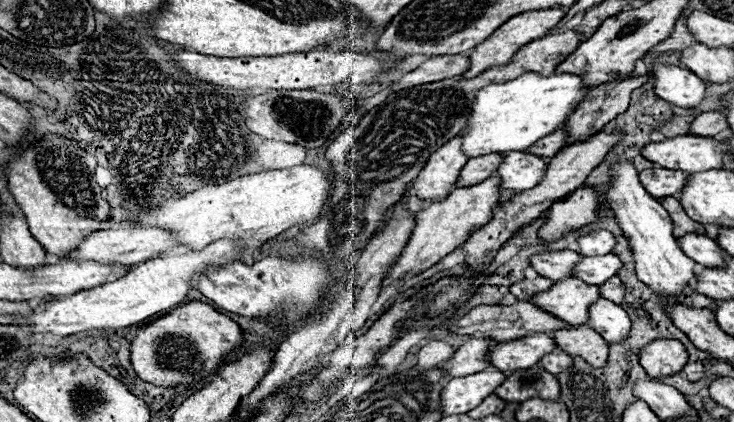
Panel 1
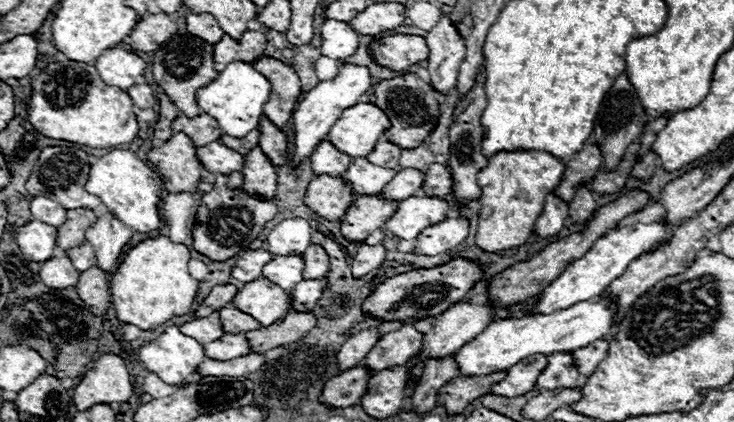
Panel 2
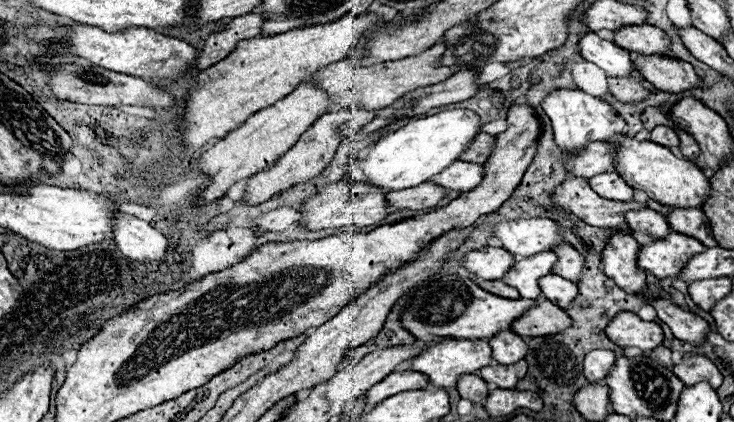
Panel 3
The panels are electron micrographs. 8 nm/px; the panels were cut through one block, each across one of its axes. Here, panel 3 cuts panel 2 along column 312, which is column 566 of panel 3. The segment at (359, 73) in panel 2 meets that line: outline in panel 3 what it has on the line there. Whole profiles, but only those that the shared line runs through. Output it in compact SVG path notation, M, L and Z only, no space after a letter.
M568 88L552 90L550 94L544 96L542 108L552 122L556 144L566 152L582 150L590 142L598 142L598 140L604 142L610 136L620 134L626 126L626 122L620 118L620 114L608 102L604 102L596 96L590 96L582 90L568 90Z

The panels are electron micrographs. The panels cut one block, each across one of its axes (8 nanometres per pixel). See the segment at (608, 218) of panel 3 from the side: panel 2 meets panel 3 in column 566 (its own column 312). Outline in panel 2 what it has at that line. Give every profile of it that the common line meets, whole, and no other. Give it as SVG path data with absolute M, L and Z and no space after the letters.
M314 176L306 188L304 204L316 212L318 216L336 222L344 218L346 208L352 204L354 196L350 194L350 186L336 176Z

